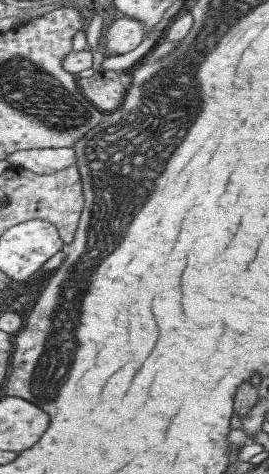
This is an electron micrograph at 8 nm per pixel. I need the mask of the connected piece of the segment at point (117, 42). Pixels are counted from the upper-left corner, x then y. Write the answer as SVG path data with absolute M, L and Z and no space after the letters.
M131 17L118 18L105 35L105 49L109 55L129 53L141 45L145 39L145 23Z

